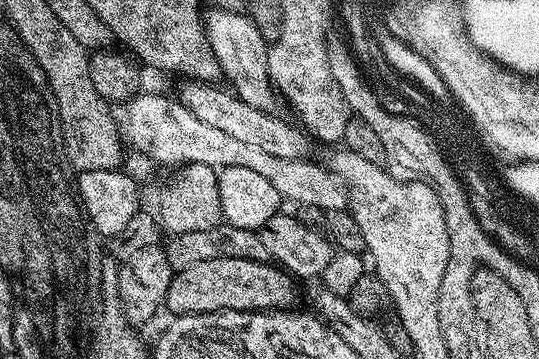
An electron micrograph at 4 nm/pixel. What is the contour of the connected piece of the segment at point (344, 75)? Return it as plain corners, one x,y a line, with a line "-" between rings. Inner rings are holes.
330,41
326,45
325,51
327,52
327,64
331,70
331,76
343,96
345,105
356,117
366,121
368,127
379,136
384,165
394,175
408,176
410,179
426,182
436,192
437,199
441,201
441,207
445,210
445,224
449,238
449,259
443,272
442,286
439,288
441,300
438,303
437,311
452,319
459,309
459,299
471,292
469,279
473,278
475,272
489,269
485,260
475,257
477,254
481,254
481,250
477,250
477,242
469,242
469,238
473,238
473,230
478,230
481,227
473,214
469,196
461,179
454,173
449,162
438,158
436,150
433,150
433,147
425,142
425,135
421,134
419,127
413,128
418,119
413,116
404,118
401,114
392,114
387,107
377,103
372,88
365,83
365,78
361,75
362,67
352,49
344,41
341,42
-
454,254
461,254
461,258
455,258
-
465,254
470,254
472,257
465,258

